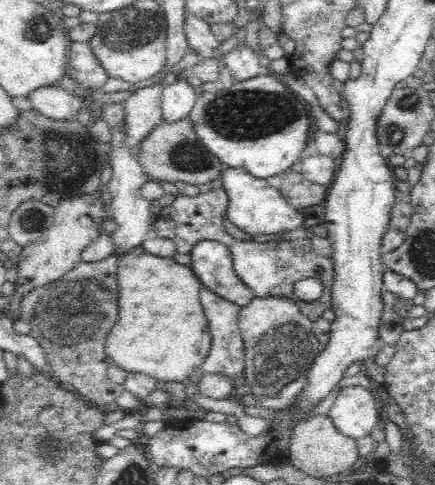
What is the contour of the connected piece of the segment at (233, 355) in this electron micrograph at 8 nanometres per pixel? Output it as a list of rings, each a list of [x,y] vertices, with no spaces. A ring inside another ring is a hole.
[[[202,288],[200,293],[200,302],[204,307],[204,314],[210,325],[210,334],[212,334],[212,347],[208,359],[200,367],[202,376],[222,374],[235,386],[245,383],[246,349],[239,329],[241,308],[234,303],[226,302],[225,299],[205,288]]]

